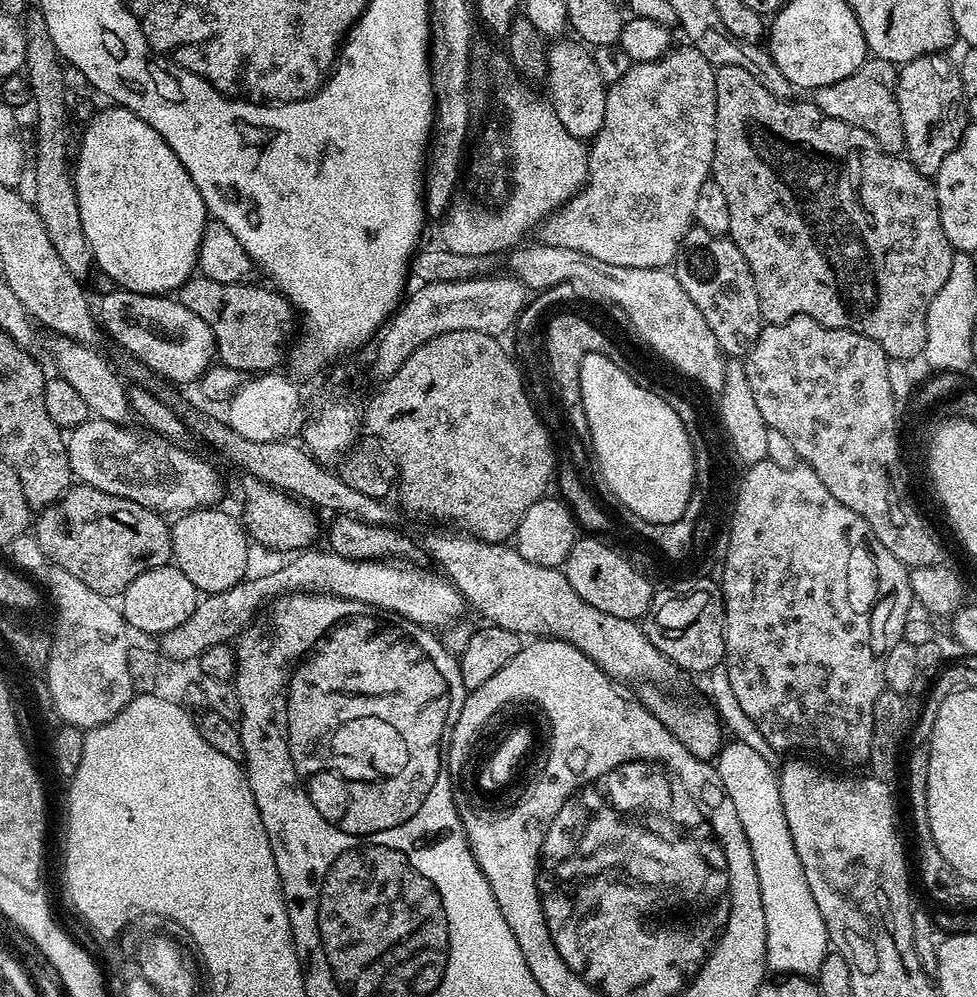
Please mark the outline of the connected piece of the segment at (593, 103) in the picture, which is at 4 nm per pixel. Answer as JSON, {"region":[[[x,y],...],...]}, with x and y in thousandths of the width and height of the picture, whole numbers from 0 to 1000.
{"region":[[[581,39],[560,45],[559,96],[567,114],[571,114],[571,122],[575,122],[575,126],[579,126],[579,130],[583,130],[588,138],[602,142],[612,134],[612,130],[616,130],[622,88],[616,82],[616,74],[612,74],[612,66],[608,66],[605,51],[597,43]]]}

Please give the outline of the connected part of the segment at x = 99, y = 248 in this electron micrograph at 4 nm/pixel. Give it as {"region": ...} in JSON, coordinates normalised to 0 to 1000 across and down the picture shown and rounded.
{"region":[[[103,107],[98,115],[85,125],[86,137],[82,140],[82,153],[79,156],[77,153],[76,156],[76,184],[80,199],[80,215],[84,215],[84,231],[88,235],[88,243],[92,243],[97,268],[101,272],[113,275],[120,290],[137,292],[143,296],[167,297],[179,294],[202,272],[203,247],[207,243],[209,226],[215,220],[213,208],[207,203],[207,195],[203,195],[203,187],[199,187],[199,179],[194,179],[194,175],[190,175],[190,166],[186,166],[186,162],[182,162],[182,154],[178,154],[178,150],[174,150],[174,146],[166,138],[166,134],[162,134],[162,130],[158,130],[158,126],[145,122],[145,118],[141,118],[141,114],[137,114],[132,108],[110,107]]]}

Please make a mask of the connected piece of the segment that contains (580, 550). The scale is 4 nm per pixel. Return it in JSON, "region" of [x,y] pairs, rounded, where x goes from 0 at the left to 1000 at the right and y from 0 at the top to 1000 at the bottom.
{"region":[[[591,541],[590,547],[577,561],[575,572],[583,588],[588,588],[591,596],[604,608],[620,616],[628,616],[628,620],[654,623],[663,614],[669,589],[637,555],[629,554],[624,547],[614,542],[617,541]]]}

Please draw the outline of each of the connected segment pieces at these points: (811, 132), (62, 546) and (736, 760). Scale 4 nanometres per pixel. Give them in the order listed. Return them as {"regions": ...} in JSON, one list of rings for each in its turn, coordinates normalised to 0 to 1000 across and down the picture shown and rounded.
{"regions":[[[[744,64],[733,68],[733,141],[727,177],[739,189],[740,198],[743,199],[747,217],[744,236],[767,265],[781,320],[788,325],[803,325],[810,317],[828,317],[846,329],[874,331],[899,343],[910,359],[936,359],[945,354],[948,347],[949,308],[960,291],[967,286],[976,254],[974,244],[964,231],[964,219],[960,219],[957,184],[945,177],[924,155],[906,152],[894,136],[886,134],[886,130],[841,114],[834,102],[810,104],[811,102],[810,99],[796,97],[784,90],[776,78],[771,78],[756,66]]],[[[75,487],[50,510],[40,511],[35,522],[35,537],[46,559],[52,564],[54,562],[57,570],[76,576],[80,584],[88,584],[88,588],[92,588],[92,592],[101,598],[119,600],[131,591],[141,576],[176,562],[176,531],[173,523],[168,522],[171,521],[165,515],[129,499],[108,495],[99,489]]],[[[742,745],[731,765],[735,780],[739,780],[739,788],[743,788],[743,796],[747,796],[751,812],[759,823],[759,832],[764,832],[768,857],[772,857],[772,869],[776,872],[780,914],[784,917],[783,968],[803,980],[834,980],[847,960],[850,944],[837,905],[833,905],[833,897],[829,897],[829,888],[825,886],[821,861],[817,861],[817,853],[813,853],[809,828],[805,828],[795,771],[790,771],[789,764],[770,746]]]]}

